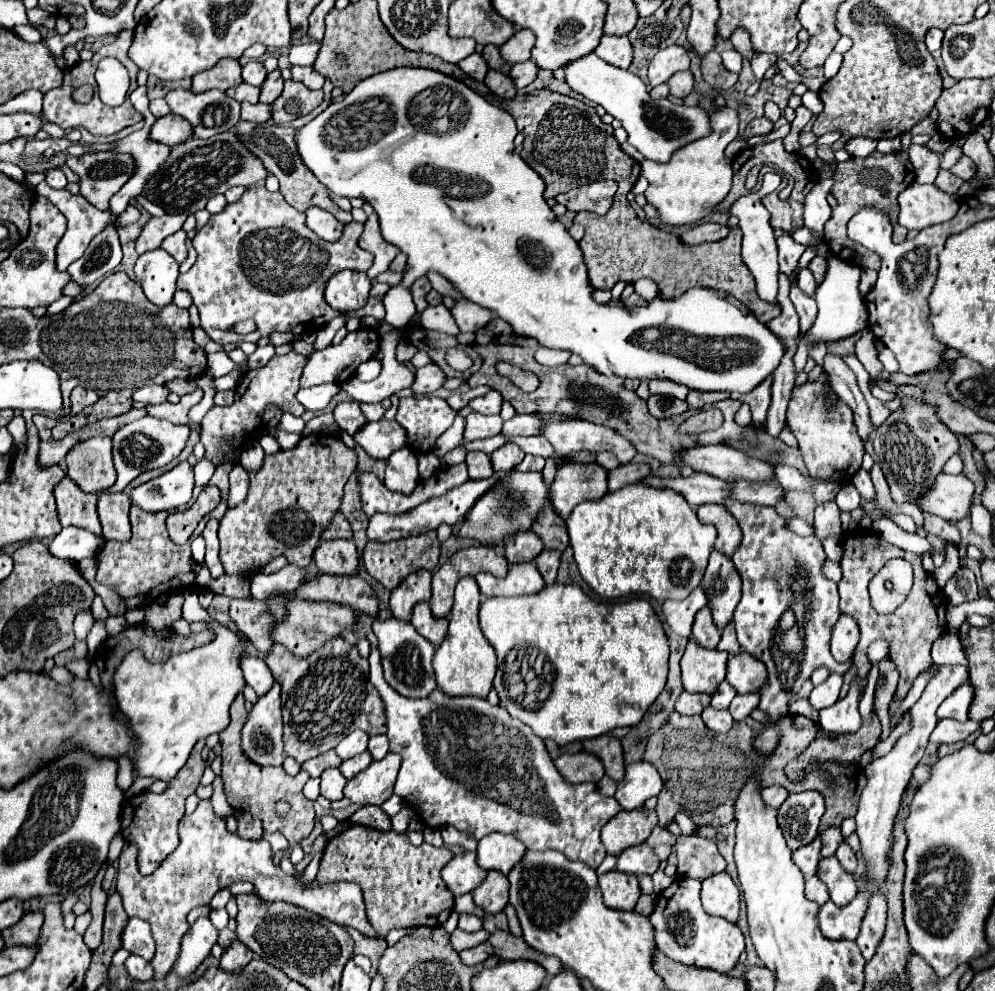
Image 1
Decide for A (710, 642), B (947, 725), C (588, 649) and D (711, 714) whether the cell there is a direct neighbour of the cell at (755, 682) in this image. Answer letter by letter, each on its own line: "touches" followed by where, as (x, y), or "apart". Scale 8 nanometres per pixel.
A: apart
B: apart
C: apart
D: apart

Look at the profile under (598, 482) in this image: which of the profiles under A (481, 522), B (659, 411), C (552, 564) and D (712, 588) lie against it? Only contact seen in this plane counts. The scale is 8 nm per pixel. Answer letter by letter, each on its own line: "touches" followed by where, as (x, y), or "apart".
A: touches (548, 495)
B: apart
C: apart
D: apart

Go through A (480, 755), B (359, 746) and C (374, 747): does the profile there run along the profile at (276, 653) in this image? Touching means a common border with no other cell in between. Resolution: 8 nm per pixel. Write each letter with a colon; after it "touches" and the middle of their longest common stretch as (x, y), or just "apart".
A: touches (378, 693)
B: touches (349, 733)
C: touches (377, 734)

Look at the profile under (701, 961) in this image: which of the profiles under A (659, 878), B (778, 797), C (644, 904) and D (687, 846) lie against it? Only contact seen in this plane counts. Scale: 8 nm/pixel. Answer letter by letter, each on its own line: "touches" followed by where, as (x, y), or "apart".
A: touches (667, 887)
B: apart
C: touches (654, 905)
D: touches (691, 877)

